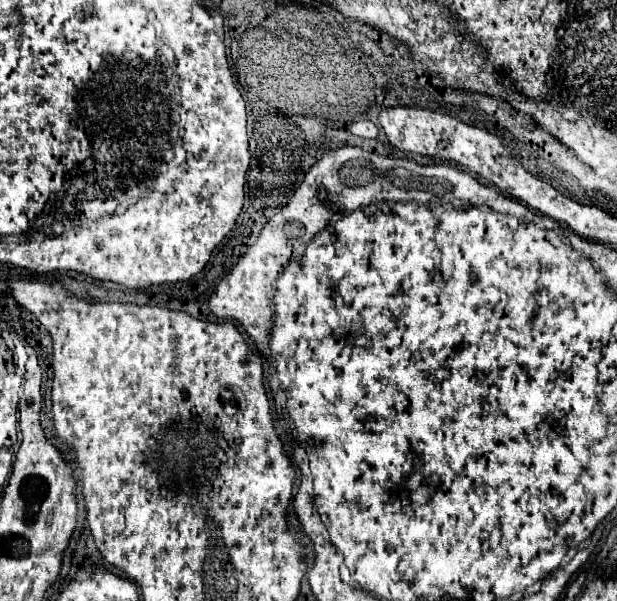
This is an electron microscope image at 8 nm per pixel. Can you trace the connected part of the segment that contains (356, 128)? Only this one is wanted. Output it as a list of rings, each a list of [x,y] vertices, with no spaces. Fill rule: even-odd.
[[[368,120],[352,124],[350,132],[352,132],[354,136],[360,136],[360,138],[376,138],[376,136],[378,136],[378,128],[376,128],[372,122],[368,122]]]

